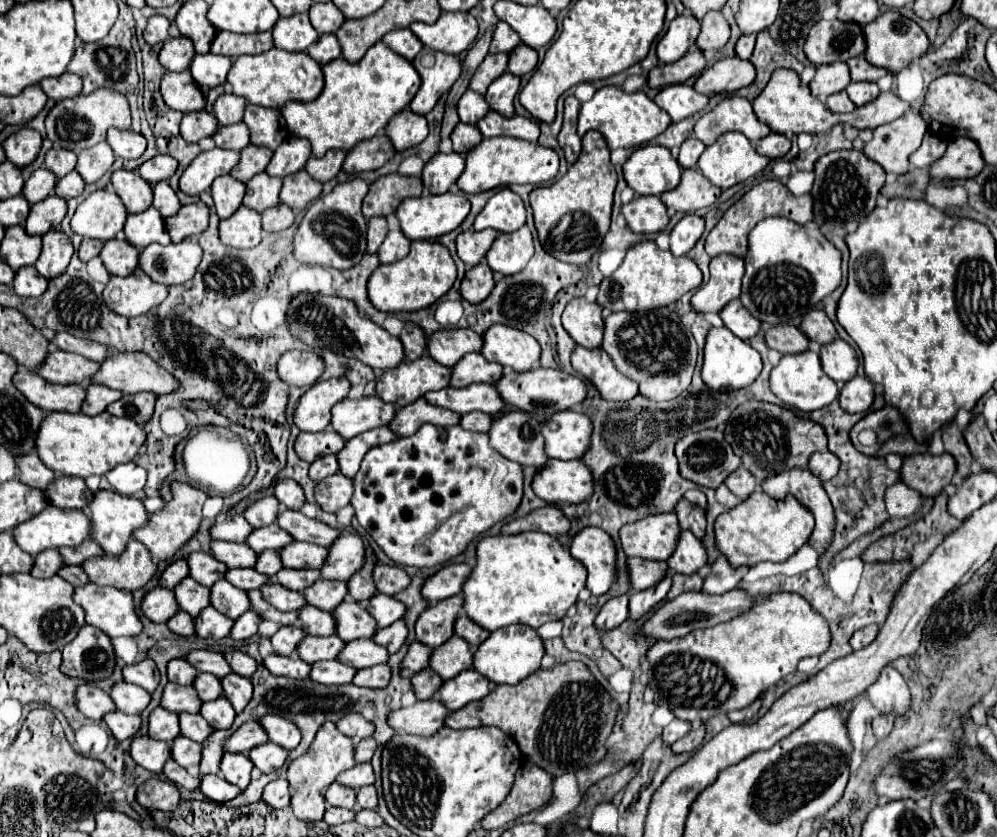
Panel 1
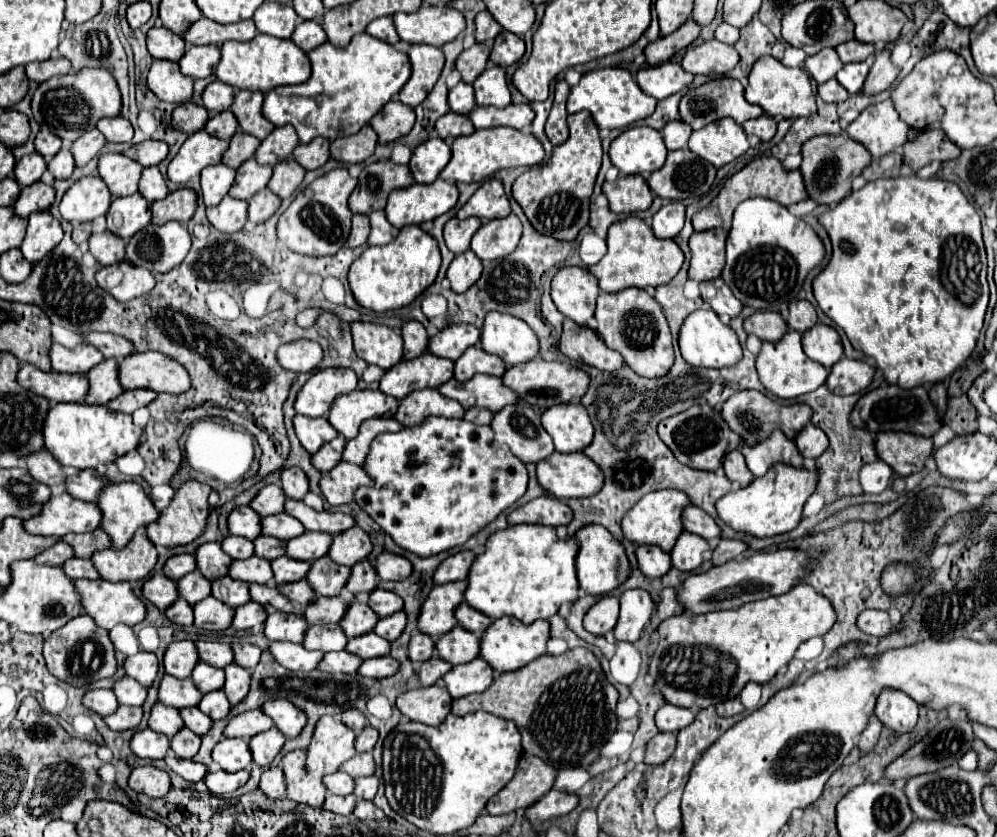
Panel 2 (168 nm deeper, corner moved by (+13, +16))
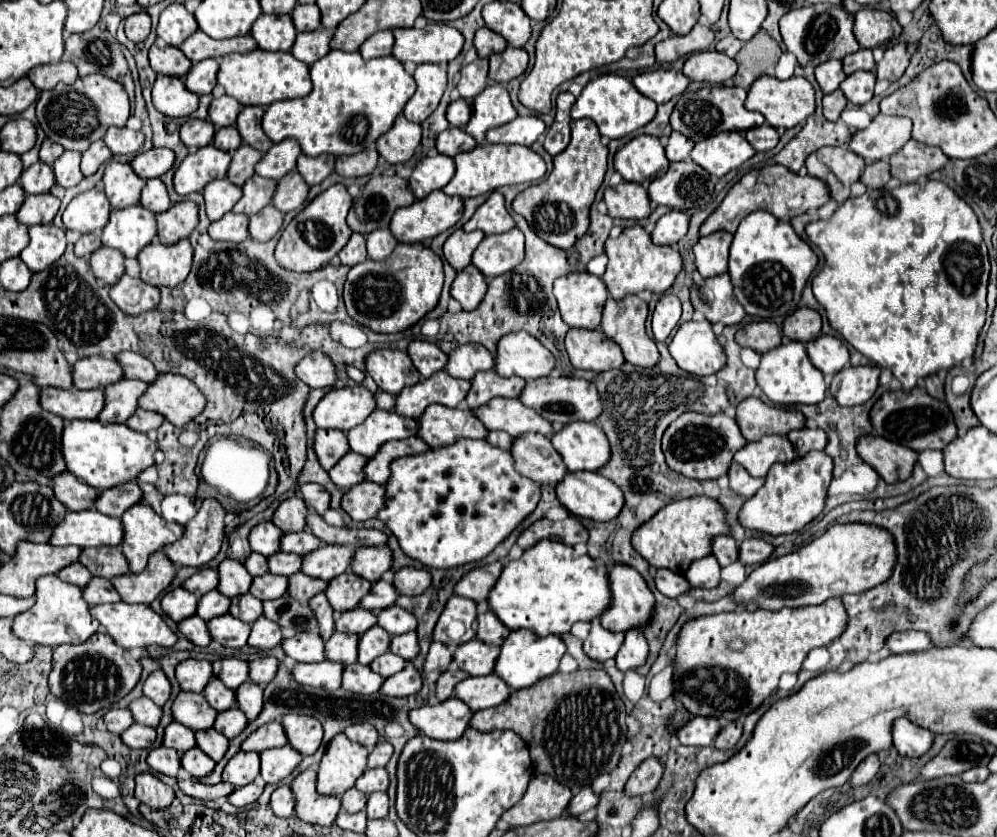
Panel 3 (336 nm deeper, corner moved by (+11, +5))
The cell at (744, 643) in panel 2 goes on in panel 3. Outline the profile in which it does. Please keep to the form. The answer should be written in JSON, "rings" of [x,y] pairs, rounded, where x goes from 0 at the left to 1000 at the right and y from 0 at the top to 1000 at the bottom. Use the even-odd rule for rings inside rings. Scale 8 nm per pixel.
{"rings":[[[830,716],[822,725],[798,725],[778,732],[766,728],[758,732],[736,730],[690,742],[678,771],[676,818],[680,823],[676,826],[676,835],[696,854],[726,857],[730,847],[730,861],[738,861],[744,849],[746,854],[758,849],[780,823],[784,804],[800,804],[812,775],[826,773],[845,759],[849,744],[851,732],[845,716]],[[732,761],[746,761],[748,775],[742,780],[728,778]]]}

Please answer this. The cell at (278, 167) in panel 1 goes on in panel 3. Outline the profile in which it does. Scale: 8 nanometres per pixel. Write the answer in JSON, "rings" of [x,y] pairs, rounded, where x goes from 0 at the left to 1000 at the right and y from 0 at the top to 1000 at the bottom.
{"rings":[[[285,166],[263,185],[263,190],[257,195],[257,207],[261,211],[279,216],[297,200],[297,190],[301,183],[301,171],[297,171],[297,166]]]}

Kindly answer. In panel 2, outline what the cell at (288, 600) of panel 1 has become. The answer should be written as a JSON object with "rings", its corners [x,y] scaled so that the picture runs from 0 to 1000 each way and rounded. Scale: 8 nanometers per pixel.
{"rings":[[[299,693],[299,695],[291,695],[291,698],[283,698],[281,707],[295,722],[309,722],[315,714],[313,703],[307,698],[307,693]]]}

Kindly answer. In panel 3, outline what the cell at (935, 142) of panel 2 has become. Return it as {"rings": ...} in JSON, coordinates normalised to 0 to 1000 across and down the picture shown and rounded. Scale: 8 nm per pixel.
{"rings":[[[913,166],[901,183],[893,188],[893,209],[903,219],[915,219],[945,202],[951,188],[941,176],[931,176]]]}

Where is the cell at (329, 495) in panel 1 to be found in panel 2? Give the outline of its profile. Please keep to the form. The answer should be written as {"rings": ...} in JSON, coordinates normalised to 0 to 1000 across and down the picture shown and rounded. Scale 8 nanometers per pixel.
{"rings":[[[339,552],[333,562],[323,564],[323,571],[319,576],[325,595],[333,605],[349,602],[355,597],[355,585],[363,578],[373,578],[373,573],[367,569],[367,564],[351,552]]]}

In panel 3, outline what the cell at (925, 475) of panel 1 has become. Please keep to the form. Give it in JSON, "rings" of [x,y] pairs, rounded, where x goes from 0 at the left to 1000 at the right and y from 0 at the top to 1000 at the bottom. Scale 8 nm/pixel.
{"rings":[[[865,520],[859,529],[859,539],[863,548],[871,553],[889,577],[911,572],[919,553],[919,539],[911,539],[887,522]]]}

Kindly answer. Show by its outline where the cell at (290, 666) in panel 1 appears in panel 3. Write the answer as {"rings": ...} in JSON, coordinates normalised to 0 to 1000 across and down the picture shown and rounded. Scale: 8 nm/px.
{"rings":[[[325,790],[325,792],[315,792],[315,795],[299,792],[295,797],[297,814],[301,814],[303,818],[309,818],[309,821],[323,821],[329,826],[341,823],[343,802],[345,802],[345,795],[335,792],[335,790]]]}

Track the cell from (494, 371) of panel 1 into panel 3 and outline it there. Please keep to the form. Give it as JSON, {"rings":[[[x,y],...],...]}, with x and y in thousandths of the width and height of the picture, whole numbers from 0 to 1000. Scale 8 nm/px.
{"rings":[[[481,443],[477,453],[473,453],[473,467],[467,474],[469,489],[479,489],[493,479],[495,474],[506,474],[506,477],[518,477],[522,474],[528,455],[522,450],[506,453],[497,443]]]}

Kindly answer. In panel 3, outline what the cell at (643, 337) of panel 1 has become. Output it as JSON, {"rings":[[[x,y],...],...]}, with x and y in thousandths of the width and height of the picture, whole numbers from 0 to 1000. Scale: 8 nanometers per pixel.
{"rings":[[[628,352],[624,357],[610,357],[604,376],[604,395],[616,405],[626,422],[626,429],[640,438],[656,438],[660,434],[660,415],[658,407],[648,395],[648,379],[650,379],[650,364],[640,352]]]}

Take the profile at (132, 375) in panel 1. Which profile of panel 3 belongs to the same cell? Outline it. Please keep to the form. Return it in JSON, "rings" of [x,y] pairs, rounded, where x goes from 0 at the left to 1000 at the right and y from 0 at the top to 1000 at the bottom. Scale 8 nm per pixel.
{"rings":[[[162,446],[160,453],[148,462],[144,477],[140,477],[140,486],[164,496],[164,501],[177,510],[185,510],[205,491],[207,474],[191,453]]]}

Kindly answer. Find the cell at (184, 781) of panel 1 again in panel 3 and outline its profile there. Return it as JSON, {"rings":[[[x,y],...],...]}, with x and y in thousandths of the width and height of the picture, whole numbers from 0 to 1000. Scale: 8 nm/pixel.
{"rings":[[[187,931],[187,933],[179,933],[181,943],[201,957],[215,957],[219,952],[229,952],[235,945],[233,935],[219,935],[219,938],[205,938],[197,931]]]}

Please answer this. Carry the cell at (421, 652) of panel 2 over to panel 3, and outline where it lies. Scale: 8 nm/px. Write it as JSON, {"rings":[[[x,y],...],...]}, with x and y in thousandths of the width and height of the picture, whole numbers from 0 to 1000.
{"rings":[[[435,766],[431,773],[431,780],[429,780],[429,787],[425,792],[425,802],[427,804],[431,804],[431,802],[445,804],[445,802],[449,802],[451,792],[453,792],[453,775],[447,773],[445,768]]]}

